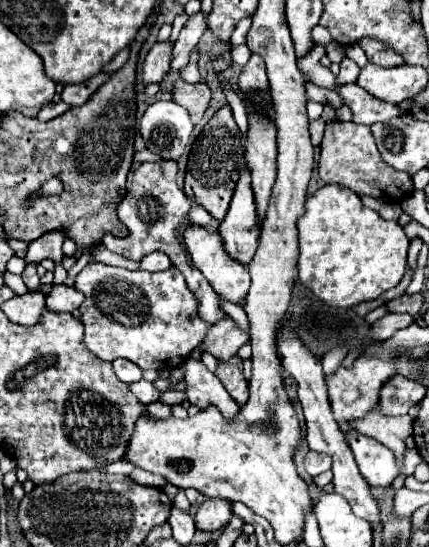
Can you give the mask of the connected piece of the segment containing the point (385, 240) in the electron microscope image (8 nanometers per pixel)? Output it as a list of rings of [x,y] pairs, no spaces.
[[[325,185],[305,201],[305,213],[297,221],[299,229],[299,281],[311,289],[321,301],[333,307],[355,307],[363,301],[373,301],[381,293],[393,289],[407,265],[409,239],[397,221],[381,219],[373,209],[367,209],[359,195],[341,185]]]

